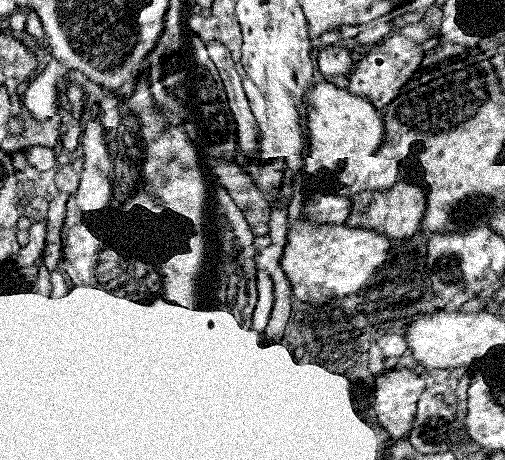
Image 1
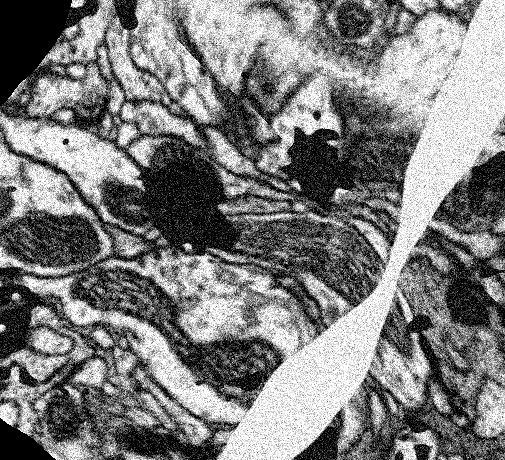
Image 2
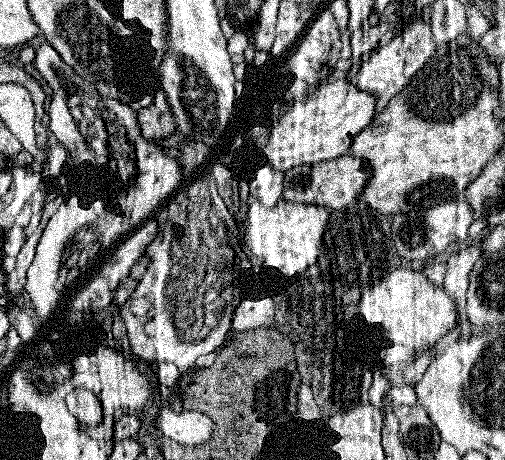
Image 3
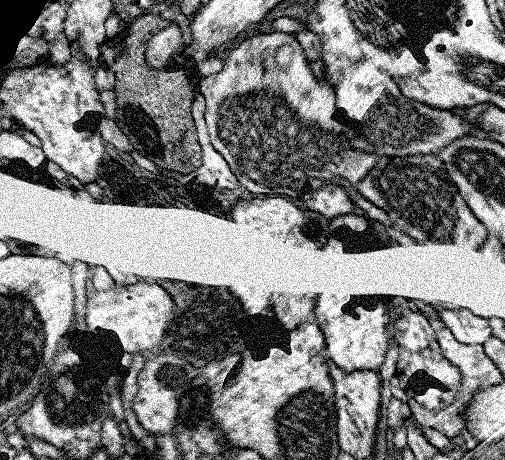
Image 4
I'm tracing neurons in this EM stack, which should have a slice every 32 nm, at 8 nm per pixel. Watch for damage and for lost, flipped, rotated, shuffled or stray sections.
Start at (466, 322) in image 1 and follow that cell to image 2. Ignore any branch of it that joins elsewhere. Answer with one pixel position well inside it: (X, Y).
(424, 62)

